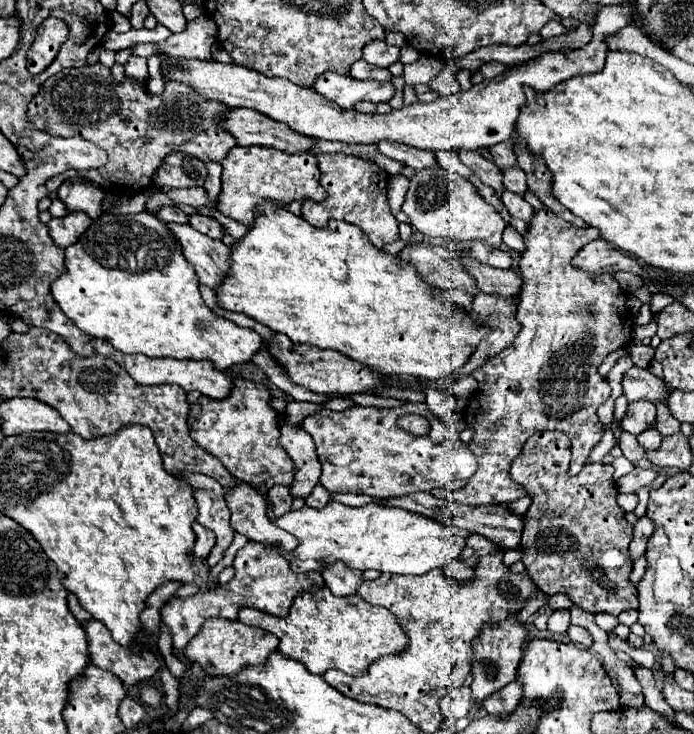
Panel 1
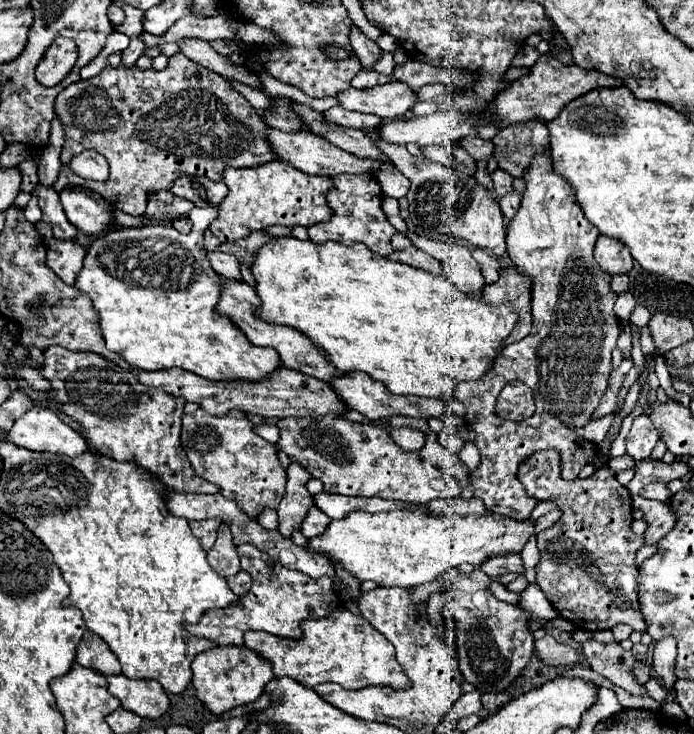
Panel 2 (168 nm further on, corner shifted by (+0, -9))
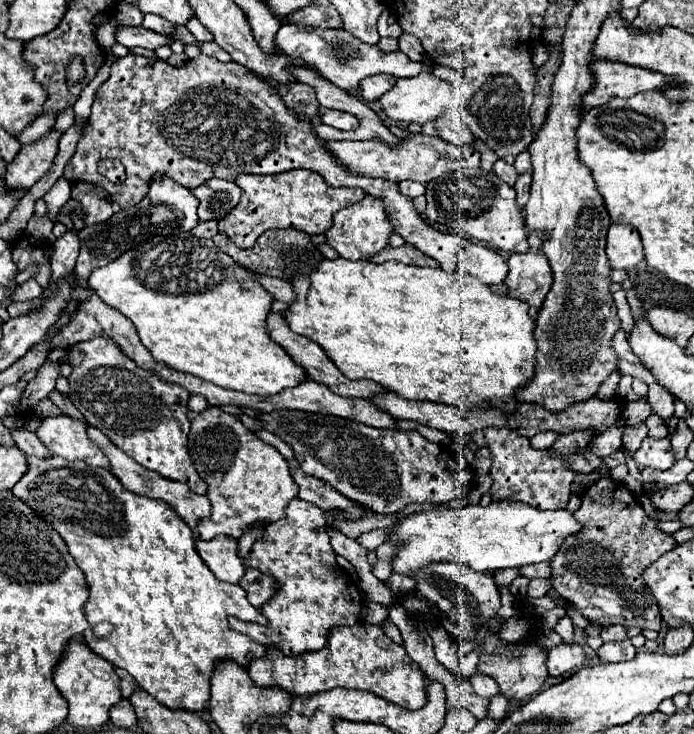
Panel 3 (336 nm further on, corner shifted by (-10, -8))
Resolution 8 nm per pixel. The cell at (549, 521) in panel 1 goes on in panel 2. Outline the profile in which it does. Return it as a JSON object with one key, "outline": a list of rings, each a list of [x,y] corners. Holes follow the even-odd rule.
{"outline":[[[537,451],[533,457],[527,457],[517,471],[517,479],[523,483],[529,497],[537,501],[555,501],[557,509],[561,511],[561,519],[551,527],[537,535],[537,547],[541,551],[541,559],[535,567],[537,571],[537,585],[543,589],[545,597],[557,607],[557,613],[573,621],[577,627],[585,631],[597,629],[613,629],[619,623],[631,625],[635,631],[645,631],[645,621],[639,611],[637,601],[637,567],[635,567],[635,553],[643,545],[643,535],[635,535],[631,531],[633,509],[629,491],[615,479],[615,473],[609,467],[599,467],[597,473],[583,483],[565,481],[561,477],[561,459],[559,453]]]}

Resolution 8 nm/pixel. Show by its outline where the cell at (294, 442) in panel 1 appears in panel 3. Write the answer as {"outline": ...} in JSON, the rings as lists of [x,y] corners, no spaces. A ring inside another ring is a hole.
{"outline":[[[299,498],[291,500],[287,510],[285,518],[265,526],[265,534],[253,544],[245,560],[247,566],[273,576],[281,586],[261,608],[269,624],[247,624],[231,618],[229,626],[241,634],[249,632],[249,638],[263,646],[279,648],[281,654],[301,654],[325,648],[333,628],[357,624],[361,620],[363,594],[335,562],[335,552],[325,532],[325,514],[315,504]]]}

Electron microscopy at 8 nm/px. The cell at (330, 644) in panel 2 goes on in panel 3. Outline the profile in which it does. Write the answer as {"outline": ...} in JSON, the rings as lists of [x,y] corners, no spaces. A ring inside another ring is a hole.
{"outline":[[[373,624],[333,628],[327,646],[319,652],[283,656],[277,648],[267,648],[267,658],[253,658],[247,672],[259,688],[277,686],[299,698],[333,688],[355,688],[373,692],[407,710],[419,710],[427,702],[425,672],[407,656],[403,646],[395,644],[379,626]]]}

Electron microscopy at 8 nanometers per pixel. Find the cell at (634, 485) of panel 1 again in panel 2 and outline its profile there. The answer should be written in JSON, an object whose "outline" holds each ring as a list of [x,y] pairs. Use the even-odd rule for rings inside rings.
{"outline":[[[649,483],[639,491],[639,495],[645,499],[655,499],[655,501],[669,501],[669,497],[671,497],[665,483]]]}

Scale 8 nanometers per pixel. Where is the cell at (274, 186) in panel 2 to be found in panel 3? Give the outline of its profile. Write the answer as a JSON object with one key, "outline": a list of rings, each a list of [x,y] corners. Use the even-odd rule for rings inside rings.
{"outline":[[[289,170],[283,174],[257,176],[243,174],[237,180],[243,196],[237,208],[219,222],[219,232],[227,234],[239,248],[253,248],[257,238],[269,228],[295,228],[307,234],[325,234],[333,226],[333,214],[367,194],[359,188],[333,188],[311,170]]]}

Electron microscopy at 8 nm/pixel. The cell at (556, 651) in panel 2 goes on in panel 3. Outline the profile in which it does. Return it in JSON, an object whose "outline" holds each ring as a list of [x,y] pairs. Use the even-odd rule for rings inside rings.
{"outline":[[[559,644],[547,654],[547,670],[549,676],[563,676],[571,668],[583,666],[585,652],[579,644]]]}

